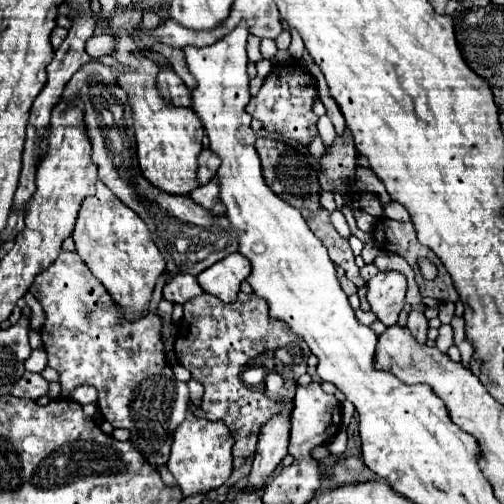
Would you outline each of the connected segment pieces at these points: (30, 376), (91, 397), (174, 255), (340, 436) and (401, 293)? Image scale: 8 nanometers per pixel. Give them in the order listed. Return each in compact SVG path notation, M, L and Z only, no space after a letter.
M25 371L23 377L13 385L11 395L15 397L25 397L25 399L39 399L49 393L49 381L45 381L39 373Z
M87 385L75 389L75 393L73 393L73 401L81 403L81 405L85 405L85 403L97 403L97 397L99 397L97 389L95 387L87 387Z
M97 61L87 63L87 67L79 69L71 77L67 91L63 91L63 97L69 97L75 93L75 89L83 93L87 133L93 145L93 161L99 167L99 179L147 223L155 245L165 257L167 271L171 275L199 275L229 253L235 253L239 249L239 243L235 241L235 231L231 229L231 223L225 215L209 215L203 207L195 205L191 197L165 193L143 177L137 163L137 145L135 133L131 129L131 113L127 113L127 97L123 97L123 89L115 85L111 67L105 67Z
M341 427L335 435L335 437L331 440L329 444L329 451L331 454L335 456L341 456L344 454L347 445L347 433L346 427Z
M379 271L367 281L367 301L383 325L395 325L405 305L407 279L399 271Z

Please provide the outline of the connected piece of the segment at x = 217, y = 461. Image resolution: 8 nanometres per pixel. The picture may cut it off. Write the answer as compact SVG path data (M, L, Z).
M191 403L187 407L185 421L173 433L171 455L167 461L167 469L179 483L185 497L189 497L191 493L207 493L211 489L217 489L229 479L233 467L231 447L233 437L231 431L223 425L223 421L209 421L205 417L205 411L199 405Z

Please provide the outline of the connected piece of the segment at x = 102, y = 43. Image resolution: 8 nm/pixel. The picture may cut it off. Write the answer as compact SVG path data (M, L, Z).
M110 35L93 36L85 45L85 51L93 58L111 55L117 49L115 38Z

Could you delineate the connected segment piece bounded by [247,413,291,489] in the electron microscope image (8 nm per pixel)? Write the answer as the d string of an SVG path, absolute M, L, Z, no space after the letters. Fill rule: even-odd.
M277 413L261 427L247 489L259 489L267 483L269 475L287 455L289 431L291 431L291 423L289 423L289 415L285 413Z

